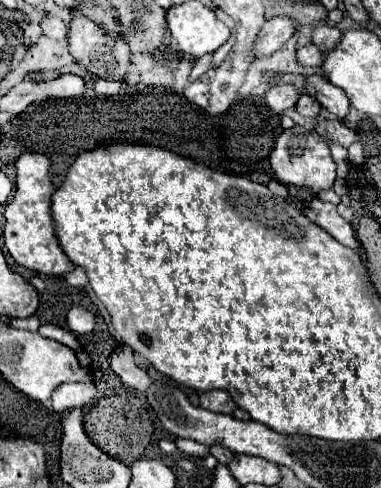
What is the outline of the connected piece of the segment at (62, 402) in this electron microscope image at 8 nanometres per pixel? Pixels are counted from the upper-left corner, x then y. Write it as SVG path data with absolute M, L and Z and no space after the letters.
M92 381L86 383L64 383L52 393L52 405L56 413L64 413L68 409L84 407L96 397L98 389Z

